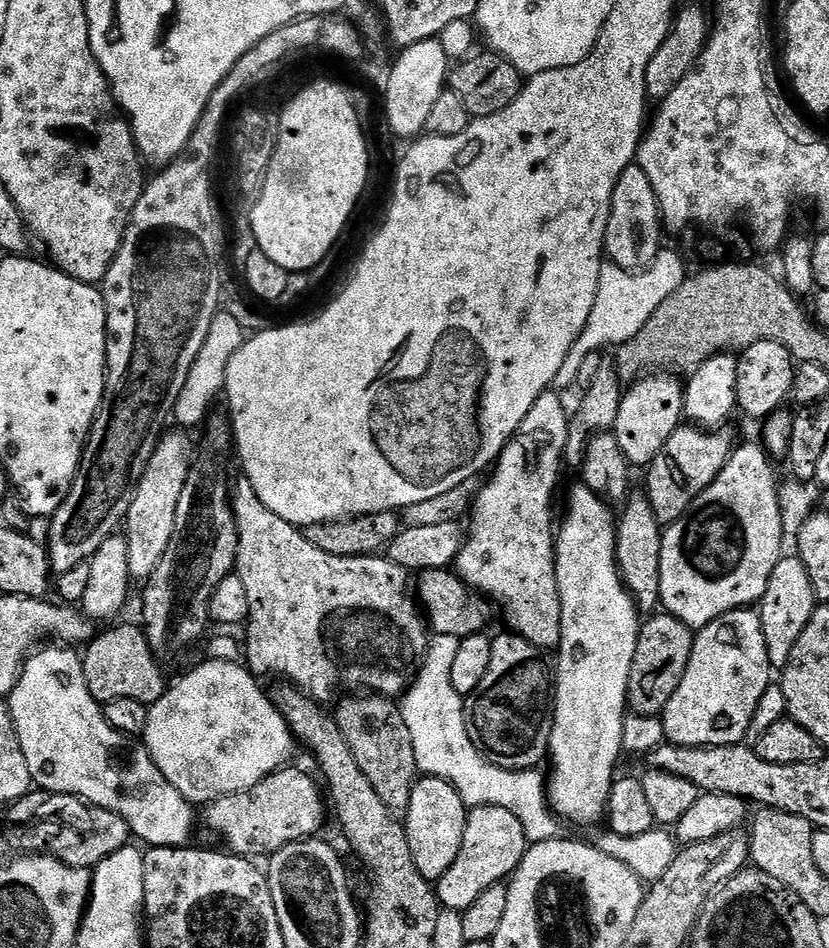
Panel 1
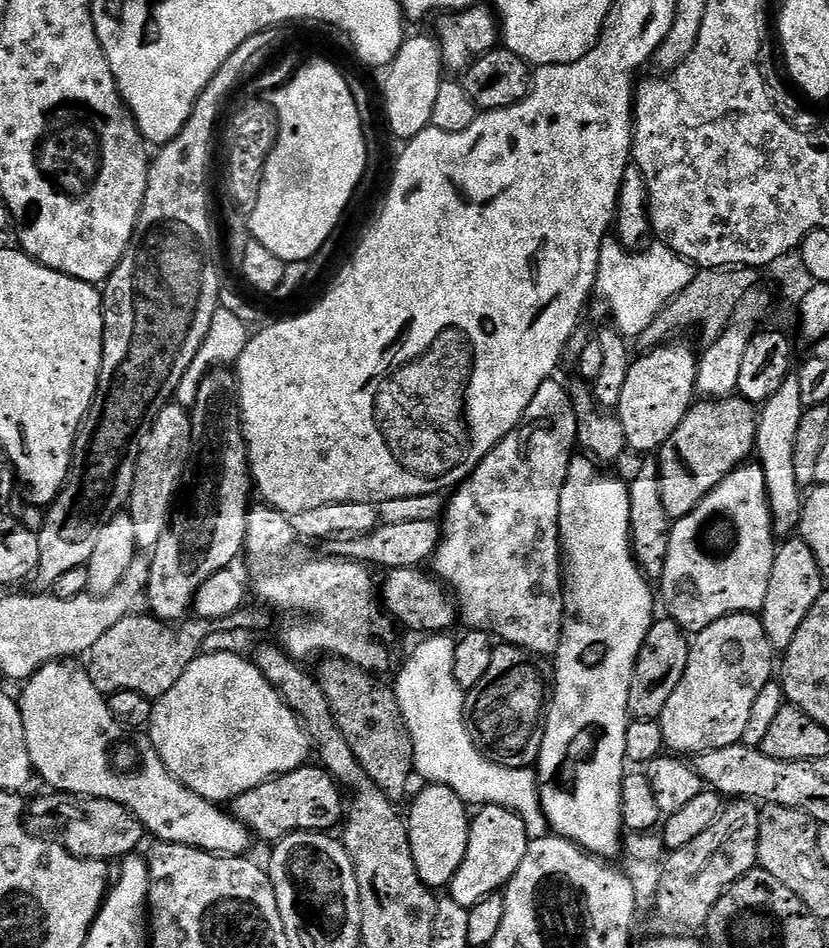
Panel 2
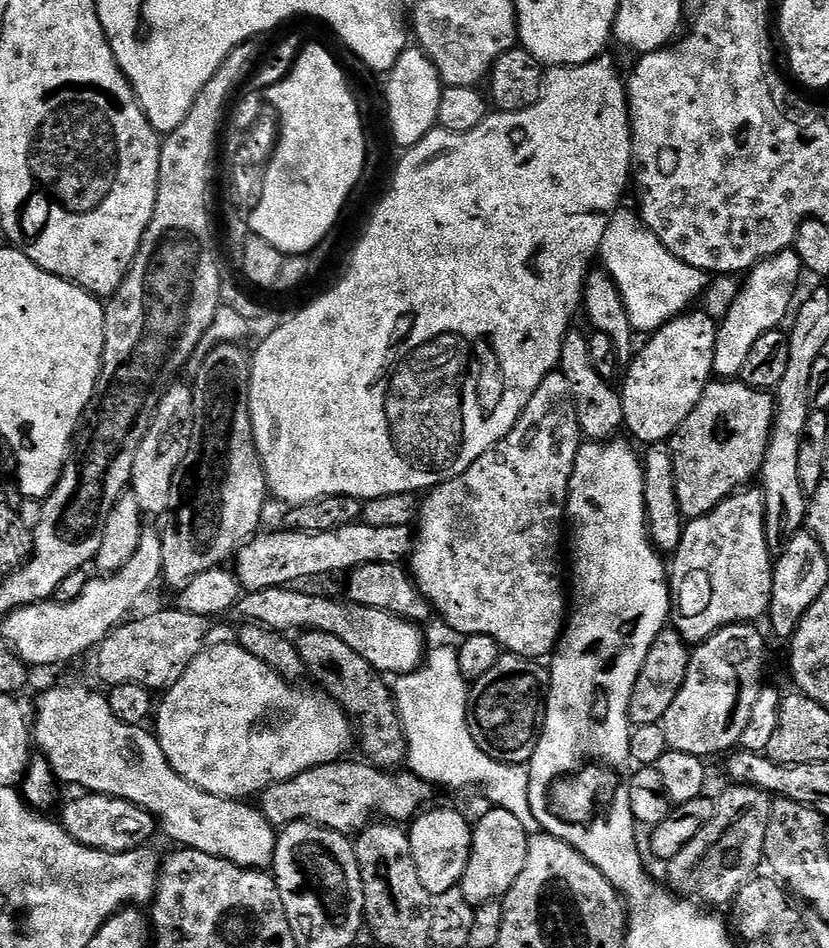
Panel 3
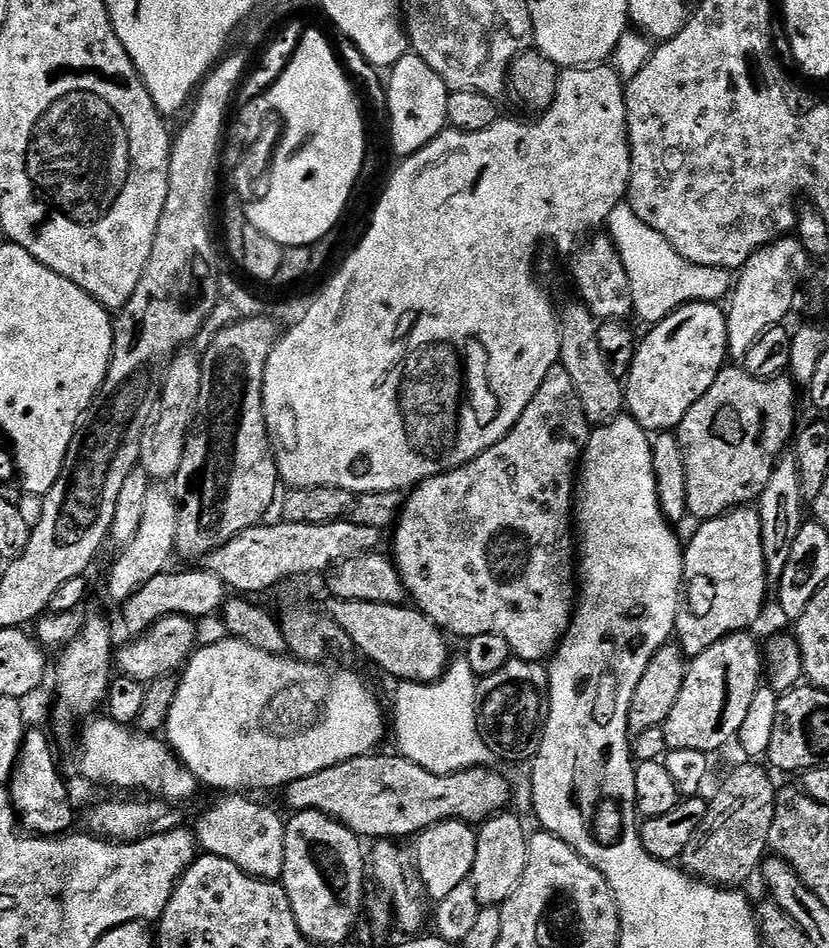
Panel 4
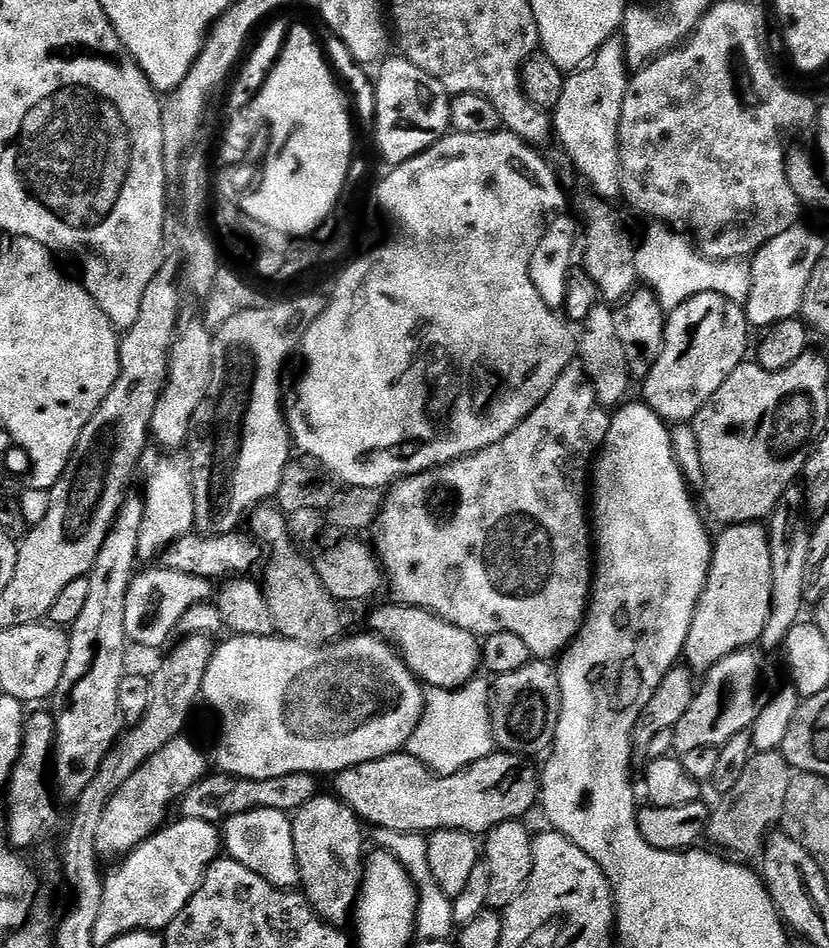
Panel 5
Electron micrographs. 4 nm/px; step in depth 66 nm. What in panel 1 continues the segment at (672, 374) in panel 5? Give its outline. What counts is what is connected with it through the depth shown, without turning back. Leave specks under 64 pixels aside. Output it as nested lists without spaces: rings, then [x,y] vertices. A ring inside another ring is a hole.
[[[648,374],[635,381],[632,389],[624,392],[622,402],[618,406],[618,418],[614,435],[622,446],[622,454],[626,454],[629,465],[647,466],[652,463],[658,450],[666,446],[666,438],[681,427],[684,415],[684,384],[676,381],[672,374]]]

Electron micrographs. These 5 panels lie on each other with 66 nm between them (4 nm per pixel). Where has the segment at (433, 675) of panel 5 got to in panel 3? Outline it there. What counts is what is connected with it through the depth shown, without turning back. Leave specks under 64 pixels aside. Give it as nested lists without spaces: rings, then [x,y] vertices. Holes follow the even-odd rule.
[[[285,586],[244,592],[232,607],[231,619],[260,624],[281,634],[292,634],[295,628],[300,628],[299,630],[325,632],[334,638],[342,638],[342,642],[346,642],[346,646],[350,646],[354,654],[362,654],[362,658],[366,658],[370,666],[392,678],[414,672],[423,664],[426,647],[424,648],[424,636],[420,633],[421,625],[403,620],[401,616],[395,616],[386,610],[374,610],[370,606],[345,602],[343,599],[331,600],[328,596],[311,596],[308,592],[295,592],[296,590],[295,587]]]

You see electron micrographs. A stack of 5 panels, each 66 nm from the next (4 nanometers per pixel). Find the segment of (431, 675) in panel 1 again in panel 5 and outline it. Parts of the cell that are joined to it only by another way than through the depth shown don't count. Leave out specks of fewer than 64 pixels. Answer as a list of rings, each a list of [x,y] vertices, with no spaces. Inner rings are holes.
[[[480,679],[469,680],[463,688],[433,691],[427,697],[418,726],[408,739],[406,751],[438,776],[454,774],[494,750],[492,724],[488,720],[490,684]]]

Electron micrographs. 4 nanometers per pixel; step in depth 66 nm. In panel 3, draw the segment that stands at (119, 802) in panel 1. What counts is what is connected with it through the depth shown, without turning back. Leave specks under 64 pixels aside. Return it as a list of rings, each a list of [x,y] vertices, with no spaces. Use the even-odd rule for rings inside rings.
[[[56,684],[46,689],[36,704],[34,744],[40,747],[39,755],[48,761],[61,785],[77,784],[85,793],[122,798],[126,802],[134,802],[134,806],[142,806],[142,810],[155,816],[159,831],[165,832],[176,843],[173,845],[217,856],[237,864],[239,868],[271,869],[278,832],[260,813],[259,807],[252,805],[251,808],[251,803],[243,800],[215,796],[186,782],[186,778],[170,766],[166,754],[162,754],[162,746],[147,727],[126,726],[114,718],[107,695],[100,693],[99,696],[80,684]]]

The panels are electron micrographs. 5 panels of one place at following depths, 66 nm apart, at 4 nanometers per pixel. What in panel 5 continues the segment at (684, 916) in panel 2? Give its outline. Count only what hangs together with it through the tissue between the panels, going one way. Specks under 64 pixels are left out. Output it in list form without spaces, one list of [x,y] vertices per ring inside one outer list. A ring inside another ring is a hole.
[[[760,750],[752,754],[734,790],[724,794],[721,804],[712,808],[707,843],[740,862],[752,862],[755,856],[757,859],[763,853],[770,833],[779,825],[786,806],[786,790],[790,790],[793,775],[794,769],[786,762],[783,752]]]

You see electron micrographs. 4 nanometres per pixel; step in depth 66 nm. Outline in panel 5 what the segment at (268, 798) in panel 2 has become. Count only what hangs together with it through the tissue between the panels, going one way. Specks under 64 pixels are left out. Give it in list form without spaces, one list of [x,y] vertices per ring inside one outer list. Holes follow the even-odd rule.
[[[406,750],[393,756],[378,758],[374,762],[362,762],[344,772],[335,773],[335,795],[365,825],[373,824],[376,828],[385,828],[388,834],[431,834],[442,830],[462,830],[477,838],[494,831],[502,822],[523,821],[524,815],[537,807],[540,799],[540,777],[534,771],[520,772],[516,776],[517,757],[510,752],[493,750],[486,758],[466,766],[449,776],[438,776],[414,758]]]

